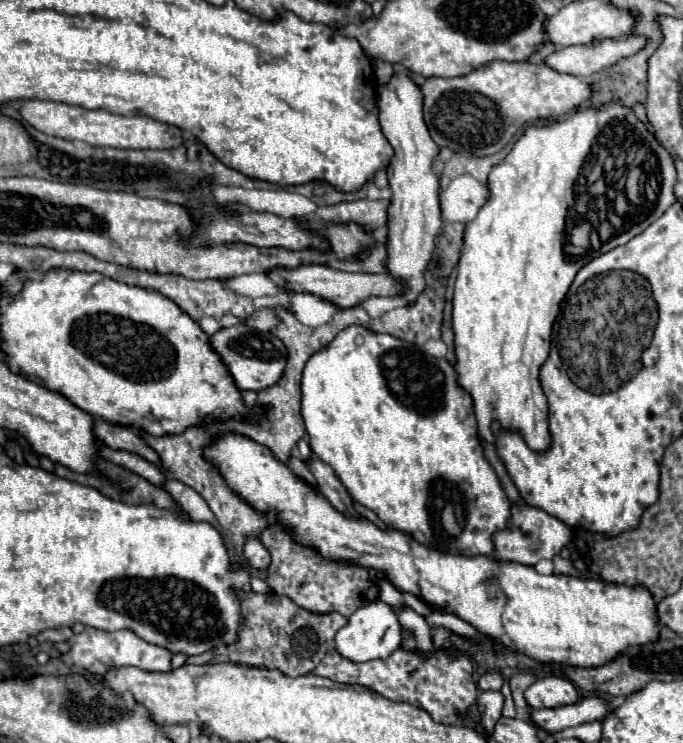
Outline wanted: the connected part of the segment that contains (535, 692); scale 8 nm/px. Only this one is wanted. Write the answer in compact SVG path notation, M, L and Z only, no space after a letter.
M547 675L547 677L537 679L525 691L525 699L527 699L529 707L535 707L535 709L563 707L563 705L577 703L579 693L577 693L577 687L569 679L557 677L557 675Z

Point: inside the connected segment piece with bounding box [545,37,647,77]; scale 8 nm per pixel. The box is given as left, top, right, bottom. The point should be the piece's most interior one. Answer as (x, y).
(580, 60)

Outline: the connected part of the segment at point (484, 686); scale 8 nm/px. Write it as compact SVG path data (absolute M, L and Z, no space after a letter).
M485 673L485 675L479 679L477 685L479 685L481 691L489 691L489 689L501 691L501 687L503 687L503 675L501 675L501 673Z

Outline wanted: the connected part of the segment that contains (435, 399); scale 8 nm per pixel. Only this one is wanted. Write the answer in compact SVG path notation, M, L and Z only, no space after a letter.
M359 325L347 327L329 345L325 345L321 351L313 353L309 357L309 361L305 363L303 377L301 377L301 417L305 421L305 431L309 435L311 451L321 461L331 465L337 479L343 483L343 487L349 491L349 495L355 501L359 501L361 505L365 505L367 509L375 511L381 521L385 521L387 525L391 525L399 531L413 535L413 539L417 539L419 543L439 549L439 551L467 555L467 557L491 555L495 551L491 537L497 531L507 529L509 519L511 519L511 501L507 499L495 469L483 455L483 449L481 449L481 443L477 437L477 419L473 413L473 399L457 383L457 373L445 359L437 359L437 357L425 353L423 349L419 349L417 345L407 343L397 337L391 337L391 335L379 335L379 333L375 335L375 331L359 327Z

